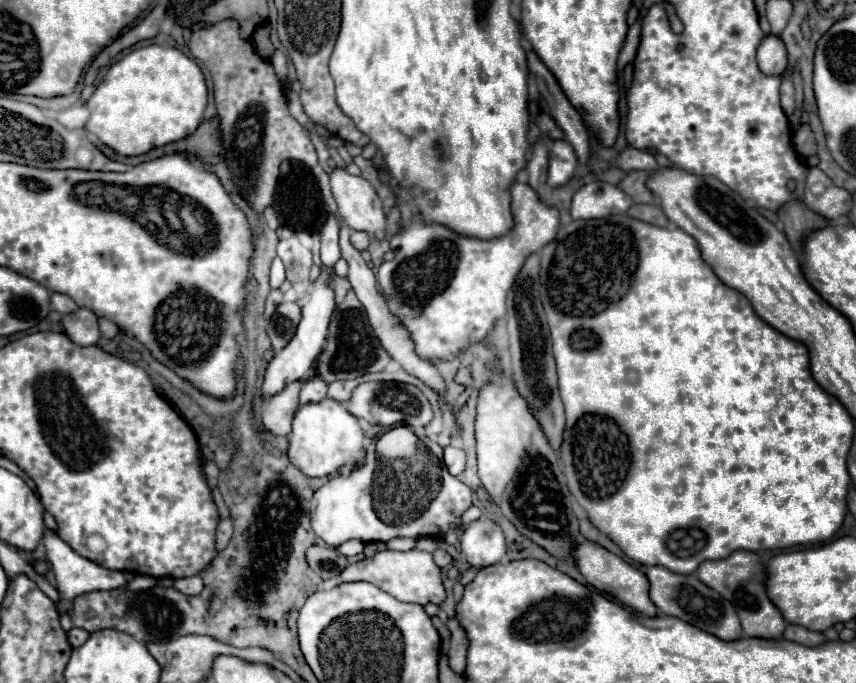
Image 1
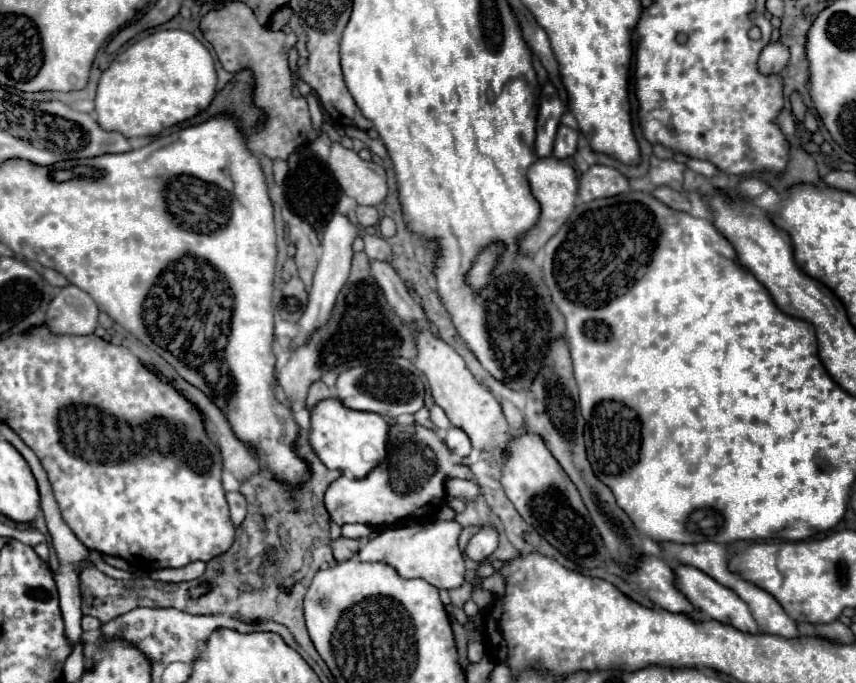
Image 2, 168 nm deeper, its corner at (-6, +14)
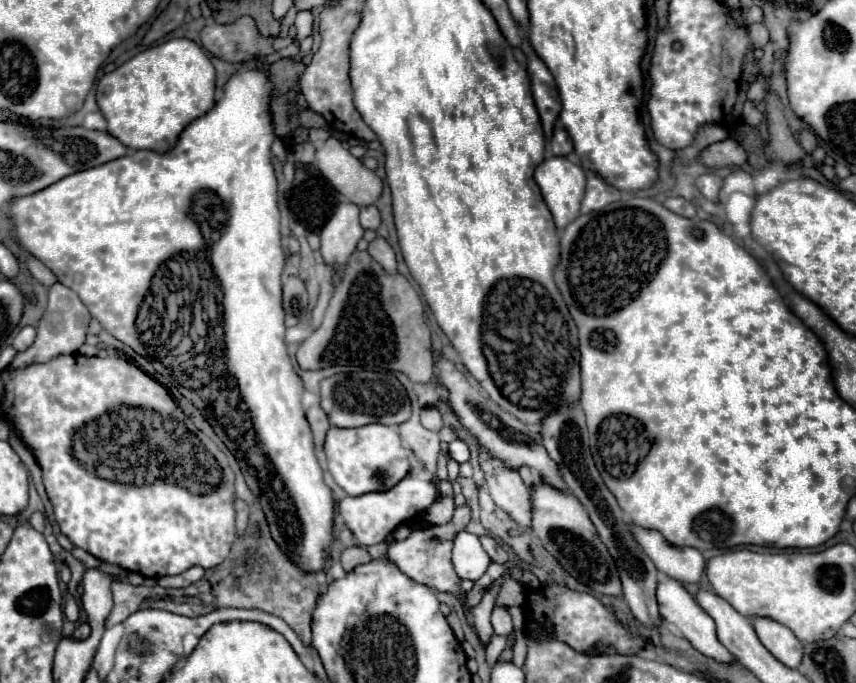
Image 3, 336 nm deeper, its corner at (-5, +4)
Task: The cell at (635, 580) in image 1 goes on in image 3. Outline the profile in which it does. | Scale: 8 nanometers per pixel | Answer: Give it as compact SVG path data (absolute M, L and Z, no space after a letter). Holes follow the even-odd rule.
M666 578L662 582L658 582L656 588L656 598L658 598L658 608L660 608L660 616L672 624L678 626L678 630L682 632L682 636L686 640L692 642L692 646L702 652L704 656L710 656L718 662L734 662L734 656L718 642L716 638L716 628L714 628L714 620L696 604L696 600L684 590L684 586L678 580Z

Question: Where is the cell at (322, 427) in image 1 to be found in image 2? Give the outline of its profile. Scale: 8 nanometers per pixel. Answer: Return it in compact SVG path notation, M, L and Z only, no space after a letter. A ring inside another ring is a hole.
M337 398L319 402L311 410L309 442L323 464L331 470L341 470L349 478L365 478L387 456L389 424L383 416L373 412L357 412L341 406Z

